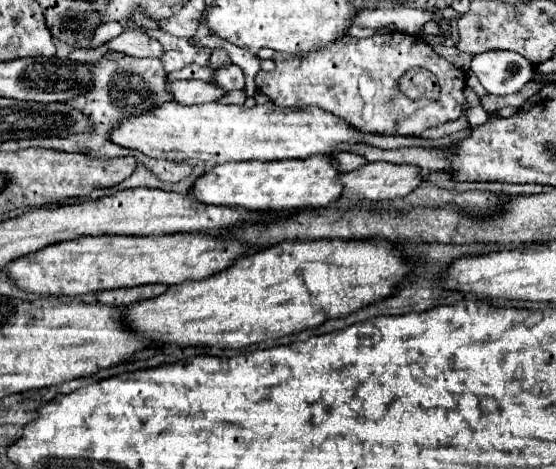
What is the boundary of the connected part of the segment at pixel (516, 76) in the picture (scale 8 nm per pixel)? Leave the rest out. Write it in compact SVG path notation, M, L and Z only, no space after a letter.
M490 50L474 56L472 72L490 94L514 94L532 80L532 64L516 54Z

